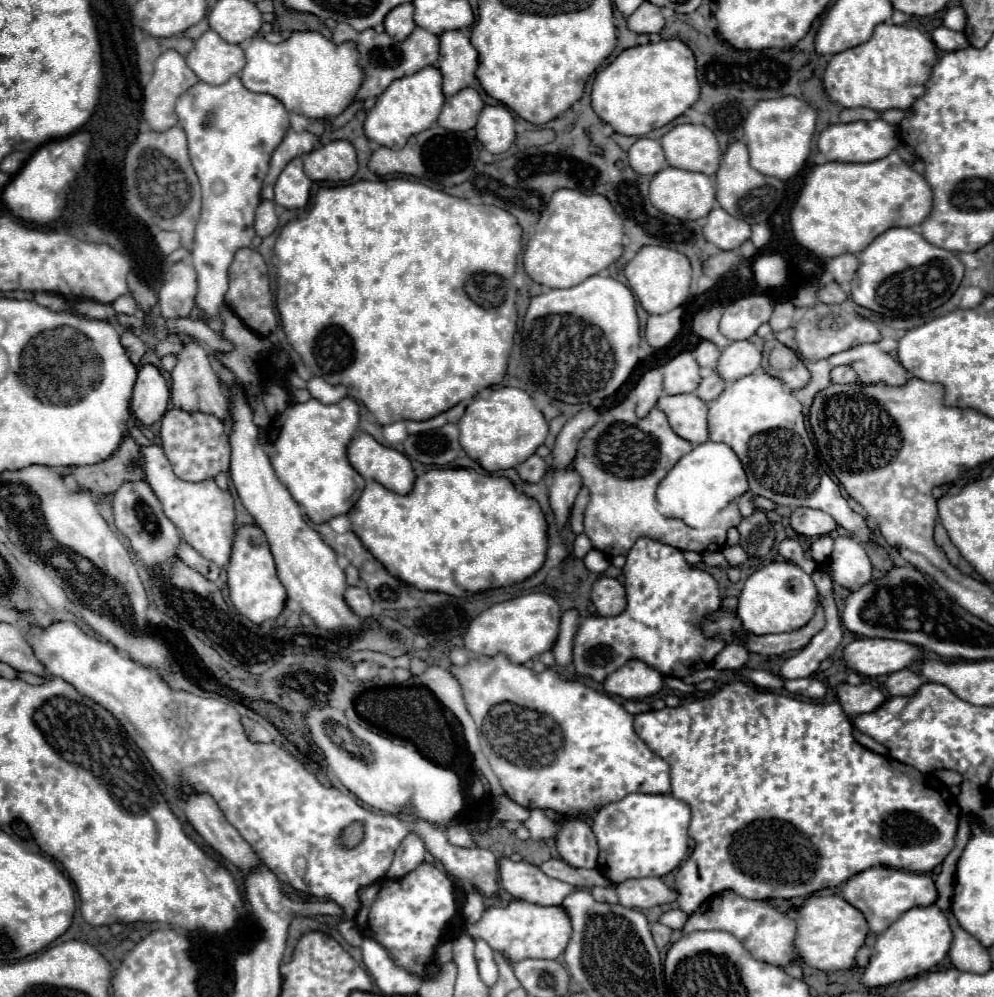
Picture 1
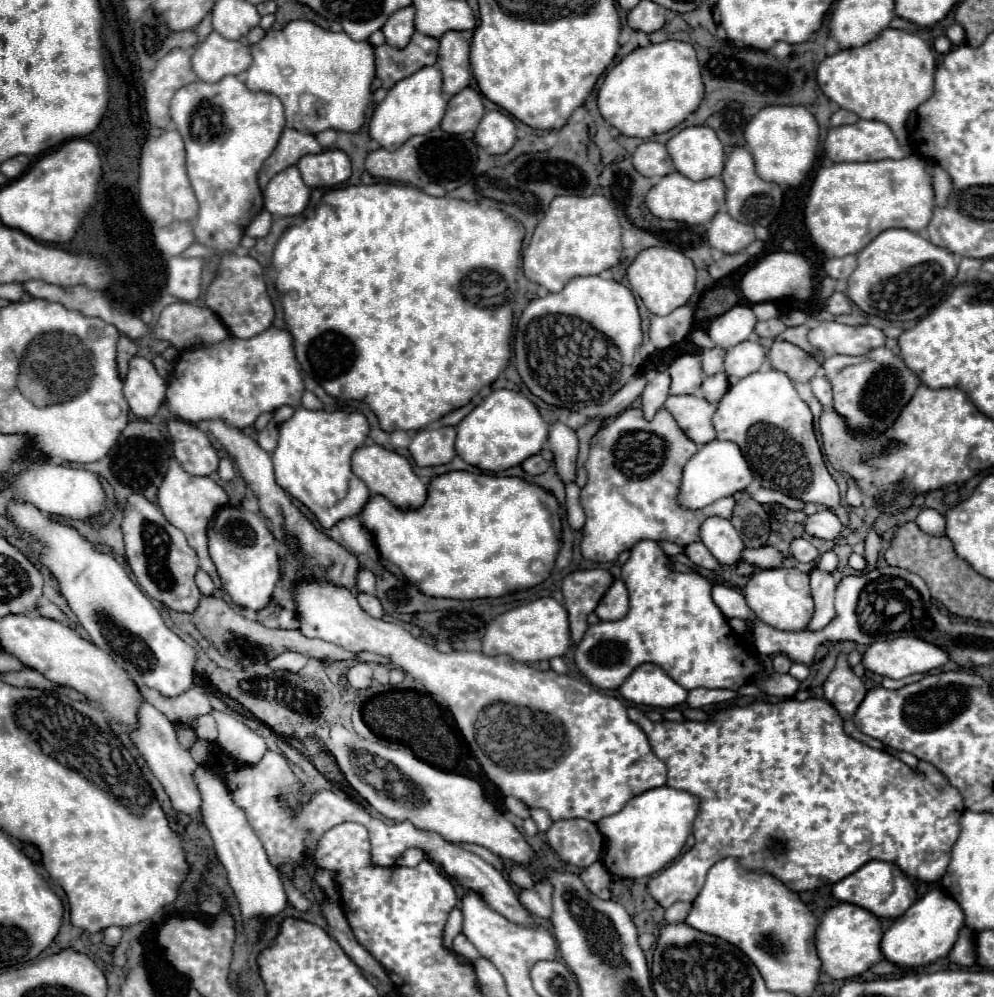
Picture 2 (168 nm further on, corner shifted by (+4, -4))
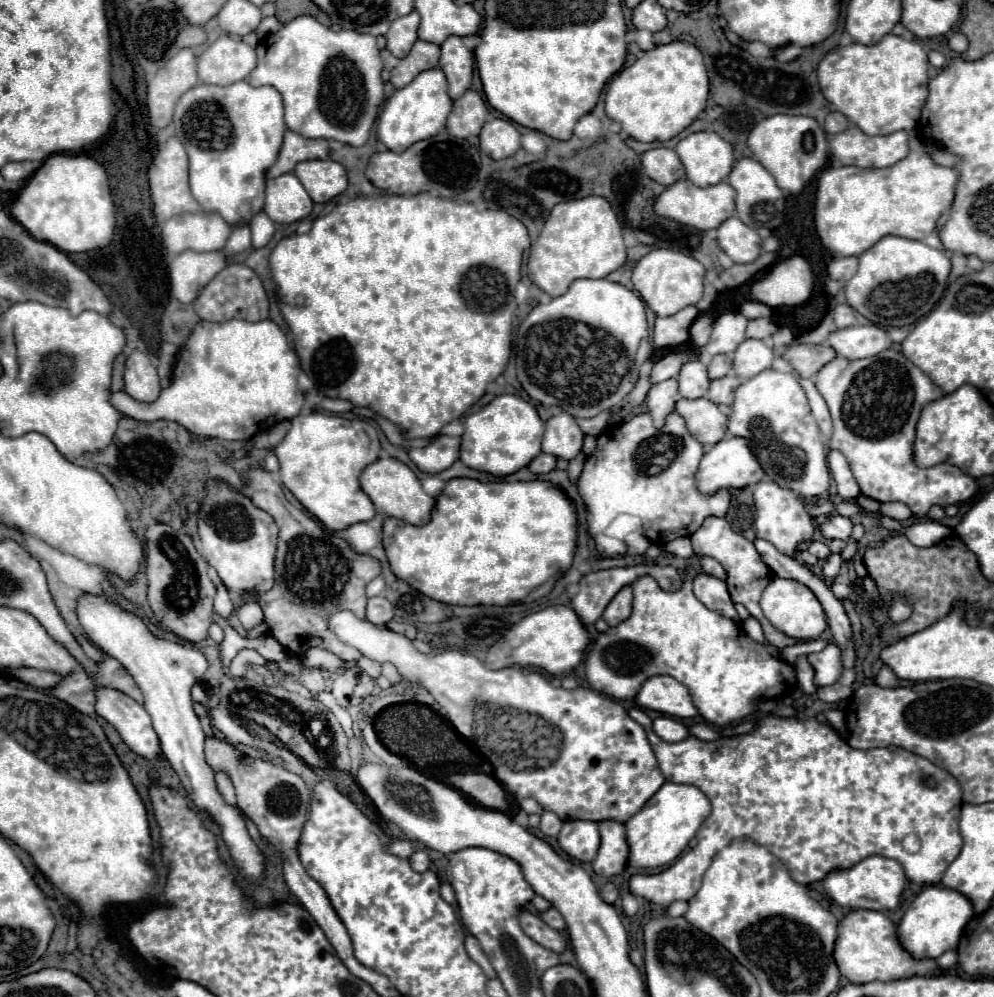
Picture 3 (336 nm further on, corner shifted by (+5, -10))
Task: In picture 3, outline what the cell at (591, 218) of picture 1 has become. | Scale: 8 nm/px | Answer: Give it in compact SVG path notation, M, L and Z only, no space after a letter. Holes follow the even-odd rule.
M589 195L557 203L549 213L527 261L529 279L551 297L563 295L575 279L601 279L625 263L621 223L605 197Z

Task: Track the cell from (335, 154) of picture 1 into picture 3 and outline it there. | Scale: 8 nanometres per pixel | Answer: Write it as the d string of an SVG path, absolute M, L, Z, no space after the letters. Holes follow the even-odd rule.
M301 161L295 171L297 179L315 203L327 203L347 189L347 173L337 161Z

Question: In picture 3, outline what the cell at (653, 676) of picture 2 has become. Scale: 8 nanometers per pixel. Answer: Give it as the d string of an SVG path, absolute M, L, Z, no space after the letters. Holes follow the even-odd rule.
M651 677L639 689L635 701L643 709L659 711L671 717L689 719L697 715L689 689L673 677Z

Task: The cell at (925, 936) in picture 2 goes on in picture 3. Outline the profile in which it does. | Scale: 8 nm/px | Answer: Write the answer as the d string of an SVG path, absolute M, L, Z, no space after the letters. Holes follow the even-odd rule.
M931 885L925 891L921 891L911 903L911 907L905 911L897 929L901 945L917 959L923 957L935 959L949 949L957 949L961 931L965 929L965 923L969 923L973 913L975 913L973 903L963 893L949 887Z

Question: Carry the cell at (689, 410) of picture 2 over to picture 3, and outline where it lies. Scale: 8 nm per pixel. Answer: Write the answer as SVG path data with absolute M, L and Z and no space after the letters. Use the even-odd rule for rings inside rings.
M705 397L679 399L675 409L679 415L685 417L689 431L693 431L697 441L701 441L703 445L719 443L725 437L729 415L713 401Z

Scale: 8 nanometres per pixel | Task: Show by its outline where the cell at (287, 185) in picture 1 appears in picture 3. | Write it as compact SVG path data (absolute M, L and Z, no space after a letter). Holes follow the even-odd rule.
M293 173L279 175L267 181L263 211L275 223L293 223L307 217L313 209L313 201Z

